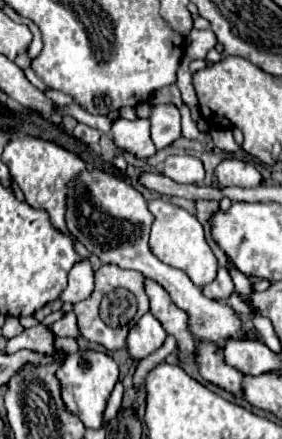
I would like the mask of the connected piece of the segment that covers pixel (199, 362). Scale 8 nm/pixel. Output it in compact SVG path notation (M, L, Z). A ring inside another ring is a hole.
M198 342L198 354L194 354L194 364L204 380L232 392L234 396L242 396L242 374L222 362L222 348L216 342Z

